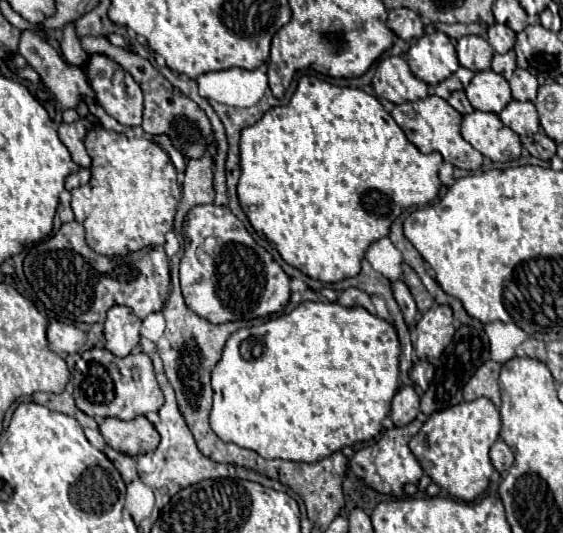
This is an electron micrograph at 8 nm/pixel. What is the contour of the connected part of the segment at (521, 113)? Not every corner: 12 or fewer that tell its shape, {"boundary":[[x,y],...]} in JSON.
{"boundary":[[509,101],[499,113],[517,135],[539,131],[533,103]]}

